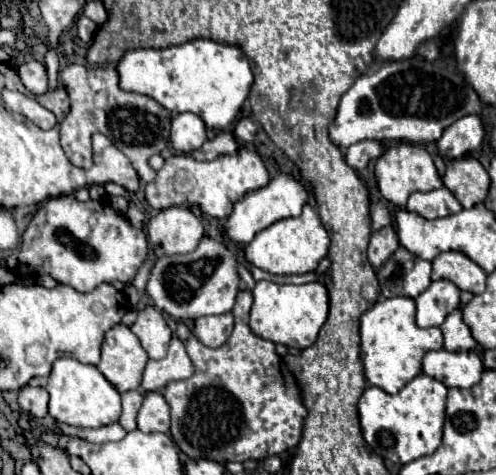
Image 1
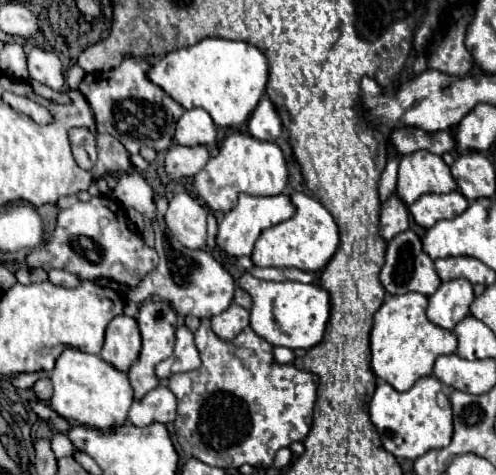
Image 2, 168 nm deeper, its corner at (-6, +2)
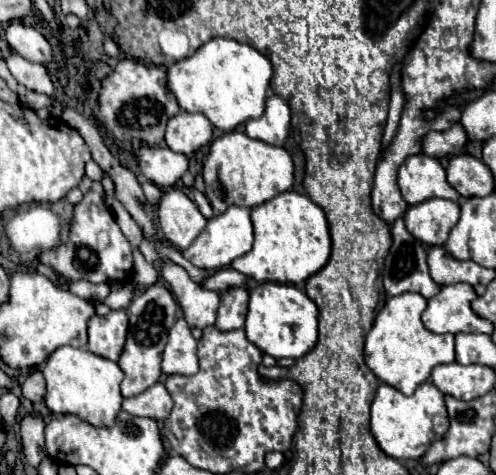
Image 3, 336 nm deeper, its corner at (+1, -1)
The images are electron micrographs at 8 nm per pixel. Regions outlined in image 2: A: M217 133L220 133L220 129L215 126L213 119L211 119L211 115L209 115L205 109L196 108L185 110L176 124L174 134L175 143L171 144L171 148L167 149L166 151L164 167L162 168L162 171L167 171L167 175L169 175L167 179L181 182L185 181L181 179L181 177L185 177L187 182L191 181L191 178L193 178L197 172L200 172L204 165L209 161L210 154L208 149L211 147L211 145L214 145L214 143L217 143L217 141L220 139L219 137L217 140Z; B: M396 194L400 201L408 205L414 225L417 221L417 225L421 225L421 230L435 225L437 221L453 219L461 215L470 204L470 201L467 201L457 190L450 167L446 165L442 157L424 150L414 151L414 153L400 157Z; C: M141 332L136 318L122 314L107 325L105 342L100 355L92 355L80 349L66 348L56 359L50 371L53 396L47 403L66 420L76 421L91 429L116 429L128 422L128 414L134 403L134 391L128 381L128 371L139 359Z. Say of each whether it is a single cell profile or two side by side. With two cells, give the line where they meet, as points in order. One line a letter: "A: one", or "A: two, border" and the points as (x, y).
A: two, border (175, 143), (186, 145), (205, 144), (209, 147)
B: two, border (456, 190), (442, 193), (427, 192), (421, 194), (408, 206)
C: two, border (99, 356), (108, 364), (127, 374)

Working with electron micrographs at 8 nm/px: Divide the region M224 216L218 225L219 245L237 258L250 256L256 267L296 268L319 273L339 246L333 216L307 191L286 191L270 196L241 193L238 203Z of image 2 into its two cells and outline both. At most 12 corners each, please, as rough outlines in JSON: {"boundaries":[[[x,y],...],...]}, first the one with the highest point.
{"boundaries":[[[289,191],[241,193],[218,225],[230,255],[251,256],[255,242],[295,215]],[[289,191],[296,213],[255,242],[254,266],[321,272],[339,246],[333,216]]]}

